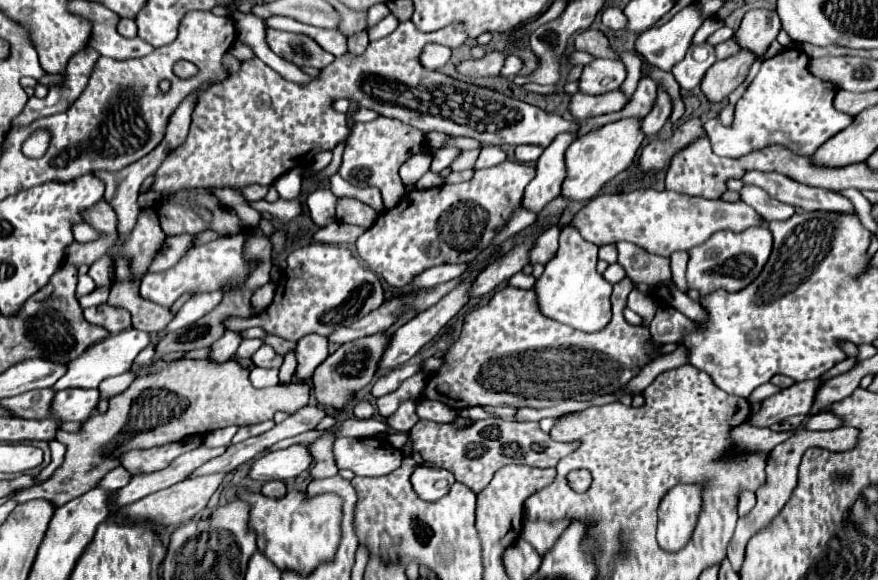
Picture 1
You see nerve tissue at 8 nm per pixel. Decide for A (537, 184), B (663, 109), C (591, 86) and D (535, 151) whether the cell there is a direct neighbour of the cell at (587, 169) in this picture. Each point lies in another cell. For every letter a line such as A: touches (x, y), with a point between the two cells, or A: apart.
A: touches (566, 165)
B: touches (642, 129)
C: apart
D: apart

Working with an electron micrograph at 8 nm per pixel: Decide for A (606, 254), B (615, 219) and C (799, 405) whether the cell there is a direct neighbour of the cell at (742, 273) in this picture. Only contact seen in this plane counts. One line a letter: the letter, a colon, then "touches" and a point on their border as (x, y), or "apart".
A: apart
B: touches (726, 229)
C: apart

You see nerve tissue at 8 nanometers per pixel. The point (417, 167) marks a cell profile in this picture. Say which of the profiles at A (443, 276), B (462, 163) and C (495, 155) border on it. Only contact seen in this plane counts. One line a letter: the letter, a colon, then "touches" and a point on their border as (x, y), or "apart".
A: apart
B: apart
C: apart

